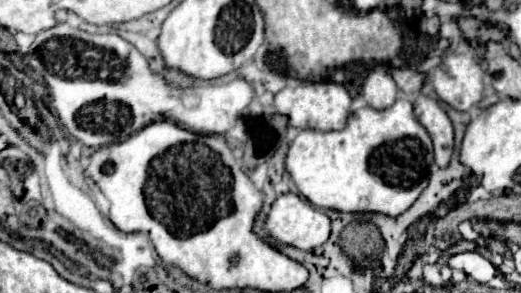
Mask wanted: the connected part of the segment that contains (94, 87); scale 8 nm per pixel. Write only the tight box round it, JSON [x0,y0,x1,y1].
[22,21,254,147]

